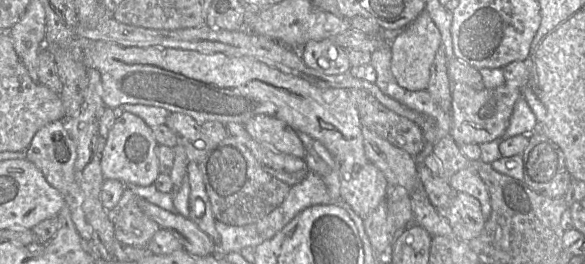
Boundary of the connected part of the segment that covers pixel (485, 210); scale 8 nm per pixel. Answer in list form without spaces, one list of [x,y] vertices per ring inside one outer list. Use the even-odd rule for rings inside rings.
[[[475,169],[459,170],[448,181],[455,192],[464,192],[478,199],[483,217],[486,220],[490,217],[491,202],[489,192]]]

